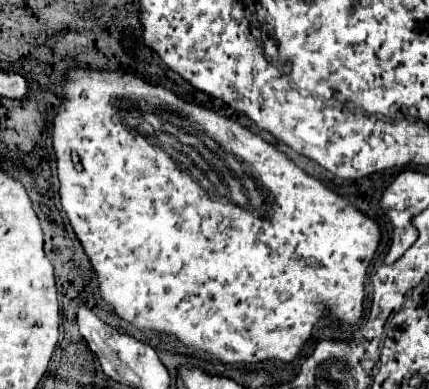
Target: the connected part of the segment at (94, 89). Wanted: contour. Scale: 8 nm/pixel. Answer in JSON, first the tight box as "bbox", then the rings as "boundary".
{"bbox":[53,68,381,364],"boundary":[[[75,68],[65,76],[63,96],[65,102],[53,120],[53,146],[57,154],[57,174],[61,180],[61,206],[95,268],[103,300],[111,304],[121,318],[137,328],[175,336],[181,344],[193,348],[193,352],[187,352],[193,358],[221,360],[227,364],[253,364],[261,360],[291,362],[311,336],[311,328],[319,318],[331,314],[349,326],[359,322],[363,312],[365,274],[379,246],[381,230],[353,204],[325,188],[317,178],[303,172],[281,150],[265,142],[261,136],[225,116],[197,104],[183,102],[173,92],[147,84],[141,76]]]}

